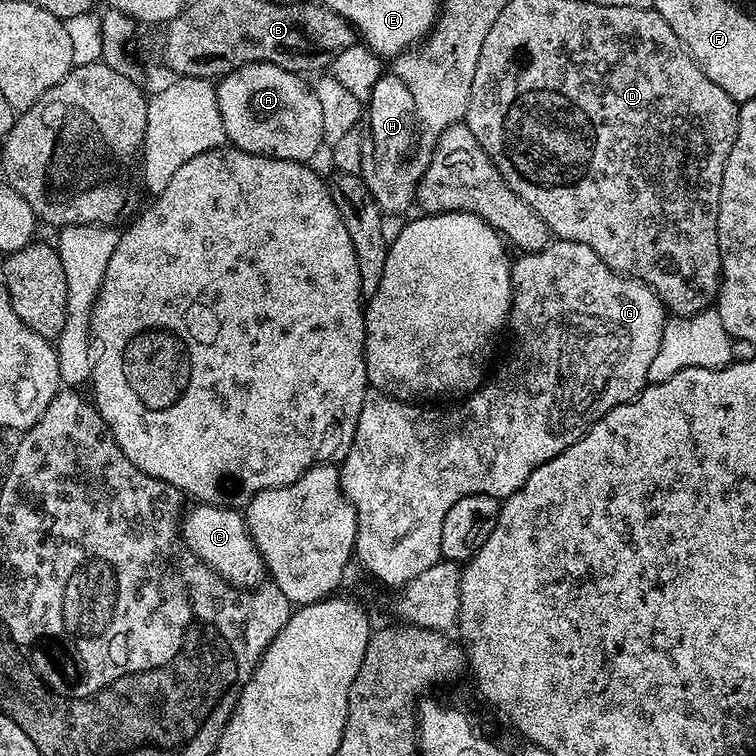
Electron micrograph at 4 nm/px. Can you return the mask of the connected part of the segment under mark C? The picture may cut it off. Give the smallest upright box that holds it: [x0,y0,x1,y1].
[180,502,266,590]

